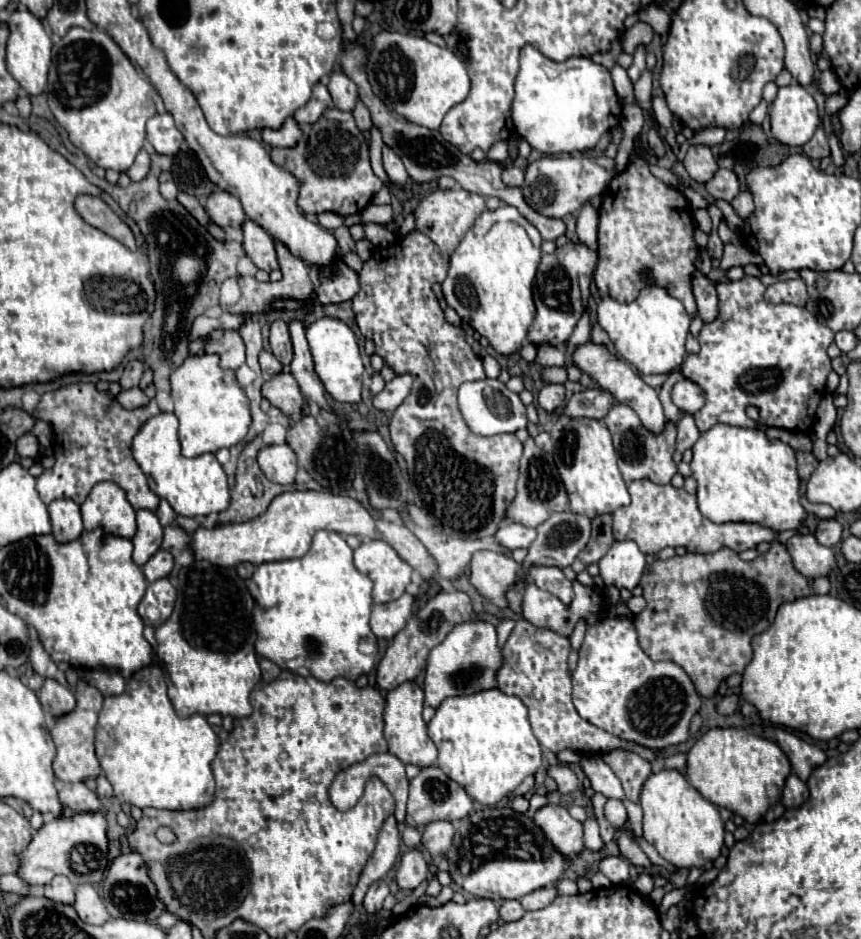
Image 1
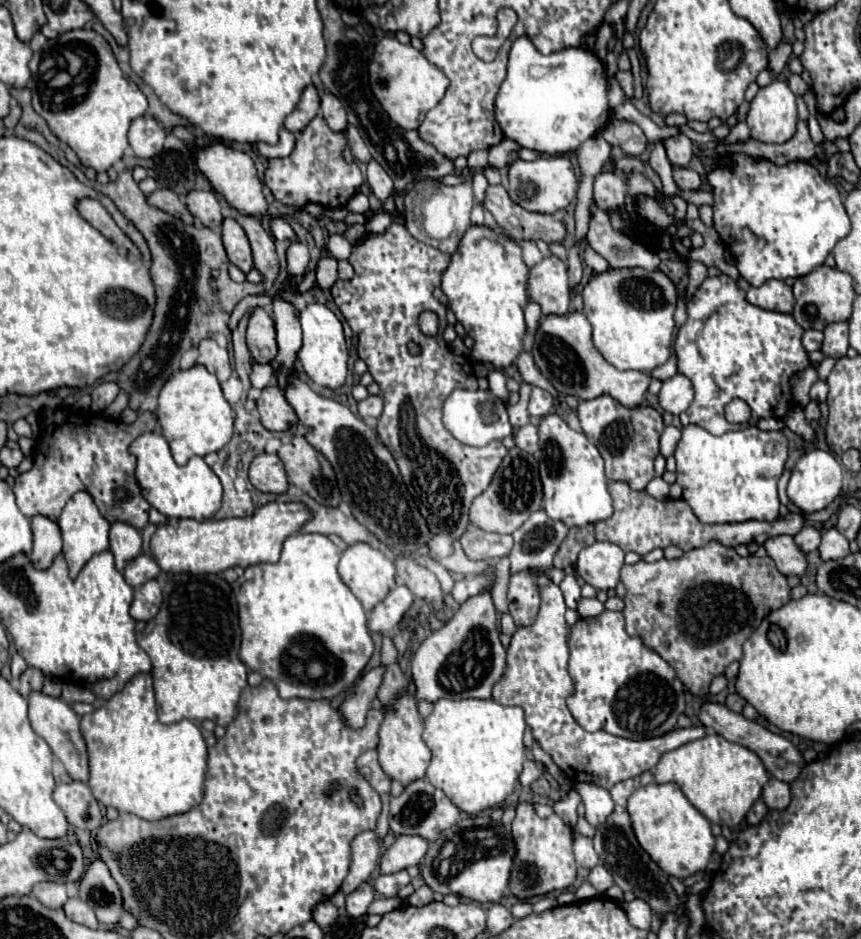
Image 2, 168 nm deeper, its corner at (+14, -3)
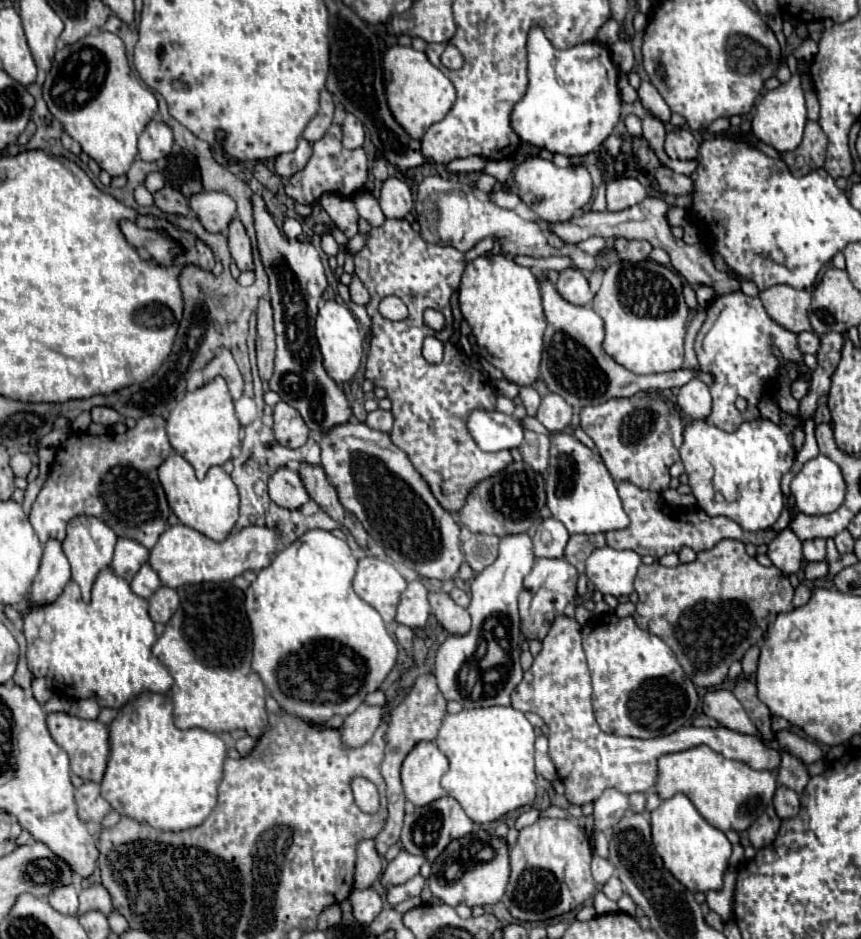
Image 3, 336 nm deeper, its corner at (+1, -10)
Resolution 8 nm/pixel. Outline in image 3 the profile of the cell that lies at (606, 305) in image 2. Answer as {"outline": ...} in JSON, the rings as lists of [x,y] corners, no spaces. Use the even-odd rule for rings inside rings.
{"outline":[[[652,259],[640,263],[614,261],[592,299],[594,311],[602,317],[606,339],[604,351],[636,375],[678,371],[684,359],[684,335],[688,305],[682,295],[682,277]]]}

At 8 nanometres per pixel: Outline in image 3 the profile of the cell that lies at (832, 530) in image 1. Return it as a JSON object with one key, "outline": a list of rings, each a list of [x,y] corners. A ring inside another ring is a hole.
{"outline":[[[824,539],[804,541],[802,553],[806,561],[824,561],[826,559],[826,541]]]}

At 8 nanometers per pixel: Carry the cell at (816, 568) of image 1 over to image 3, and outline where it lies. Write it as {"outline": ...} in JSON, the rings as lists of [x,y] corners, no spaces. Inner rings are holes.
{"outline":[[[786,527],[772,539],[766,555],[780,571],[788,575],[796,573],[802,565],[802,541],[794,535],[794,531],[790,531],[790,527]]]}

